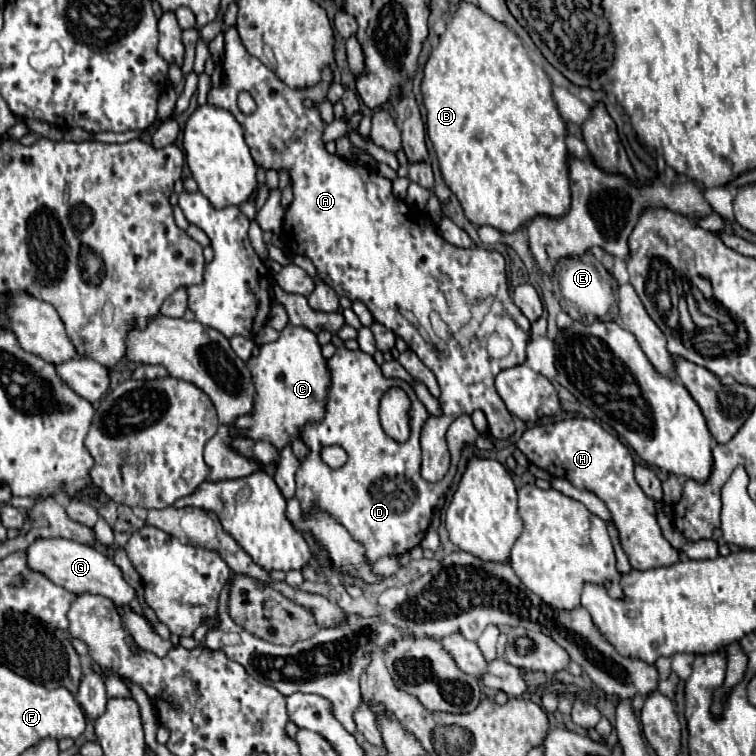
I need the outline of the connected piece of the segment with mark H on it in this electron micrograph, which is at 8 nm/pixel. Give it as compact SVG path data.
M586 417L562 419L550 425L530 427L522 433L516 447L528 457L528 461L552 477L568 479L574 487L592 491L600 497L616 523L622 539L622 547L630 559L632 569L668 567L680 559L680 553L664 539L656 521L654 501L640 489L634 479L634 461L630 451L618 437L610 435L602 425Z

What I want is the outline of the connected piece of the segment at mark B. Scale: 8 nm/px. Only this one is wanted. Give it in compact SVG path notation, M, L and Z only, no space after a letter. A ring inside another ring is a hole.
M460 1L456 11L452 13L450 21L446 23L446 33L440 35L438 45L432 49L432 53L430 53L430 57L424 65L424 77L422 77L420 89L422 89L422 97L424 97L424 107L426 107L428 137L434 145L444 183L458 197L458 201L464 209L464 215L470 223L490 225L490 227L494 227L502 233L512 233L512 231L520 229L522 225L526 225L534 215L562 217L568 211L568 207L570 207L570 179L568 179L568 149L566 149L566 143L564 143L566 123L562 121L562 117L556 109L556 103L552 99L552 83L550 83L548 75L544 73L542 67L532 63L532 59L528 57L520 39L504 23L500 23L494 17L490 17L488 13L484 13L478 5Z

